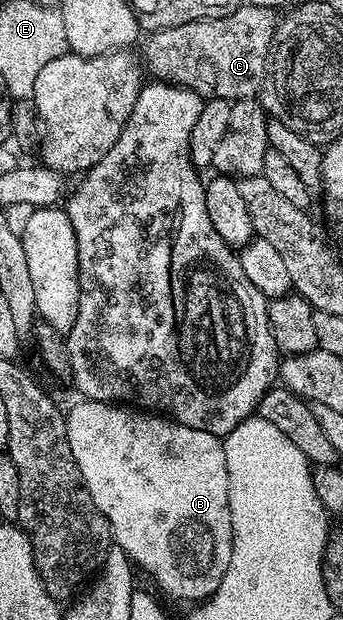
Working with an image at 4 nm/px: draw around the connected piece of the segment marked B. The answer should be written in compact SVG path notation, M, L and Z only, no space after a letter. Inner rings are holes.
M85 399L79 402L66 413L68 447L72 447L72 459L76 459L96 507L108 519L113 544L126 552L141 572L151 573L168 596L204 602L220 587L232 559L234 536L222 441L208 431L184 427L179 421L137 407Z

